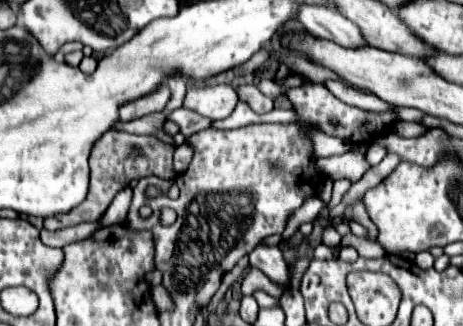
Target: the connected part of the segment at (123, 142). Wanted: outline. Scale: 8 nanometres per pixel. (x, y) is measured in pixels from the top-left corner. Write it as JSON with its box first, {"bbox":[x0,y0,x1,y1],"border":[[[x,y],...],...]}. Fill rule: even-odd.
{"bbox":[44,131,174,231],"border":[[[106,131],[102,139],[98,139],[90,151],[90,193],[82,207],[76,207],[74,213],[70,215],[60,215],[58,219],[46,219],[44,229],[48,231],[58,231],[66,229],[72,225],[80,225],[84,221],[100,221],[100,217],[106,213],[110,201],[114,195],[128,187],[128,183],[136,177],[148,177],[148,175],[158,175],[162,179],[174,179],[172,173],[172,155],[174,155],[174,145],[164,143],[156,137],[150,135],[130,135],[124,131]]]}

